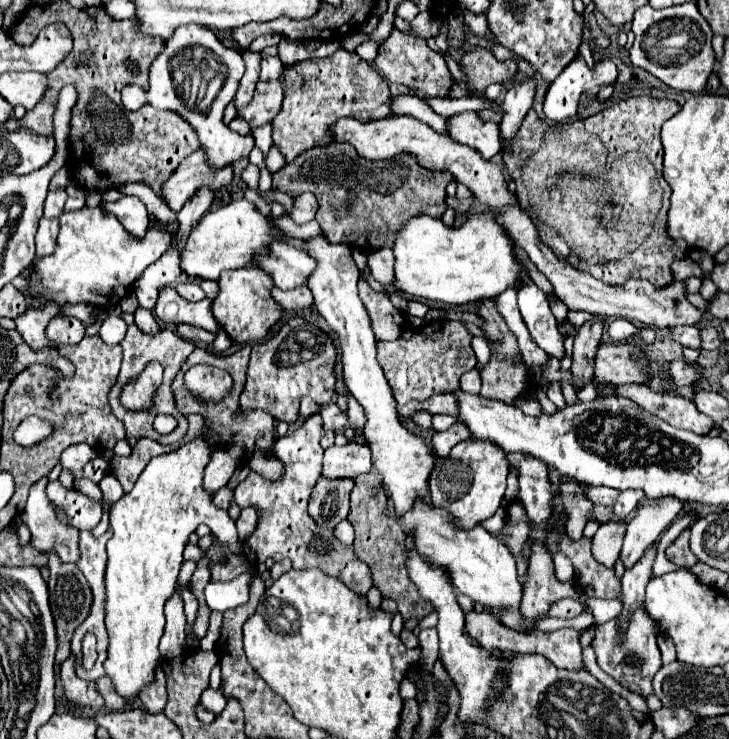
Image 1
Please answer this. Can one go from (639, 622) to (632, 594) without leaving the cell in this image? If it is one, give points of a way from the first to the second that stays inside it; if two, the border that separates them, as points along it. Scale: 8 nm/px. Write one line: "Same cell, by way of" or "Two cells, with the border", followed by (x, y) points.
Two cells, with the border (619, 617), (619, 626), (624, 630), (626, 623), (628, 623), (628, 617), (637, 608), (644, 605)

